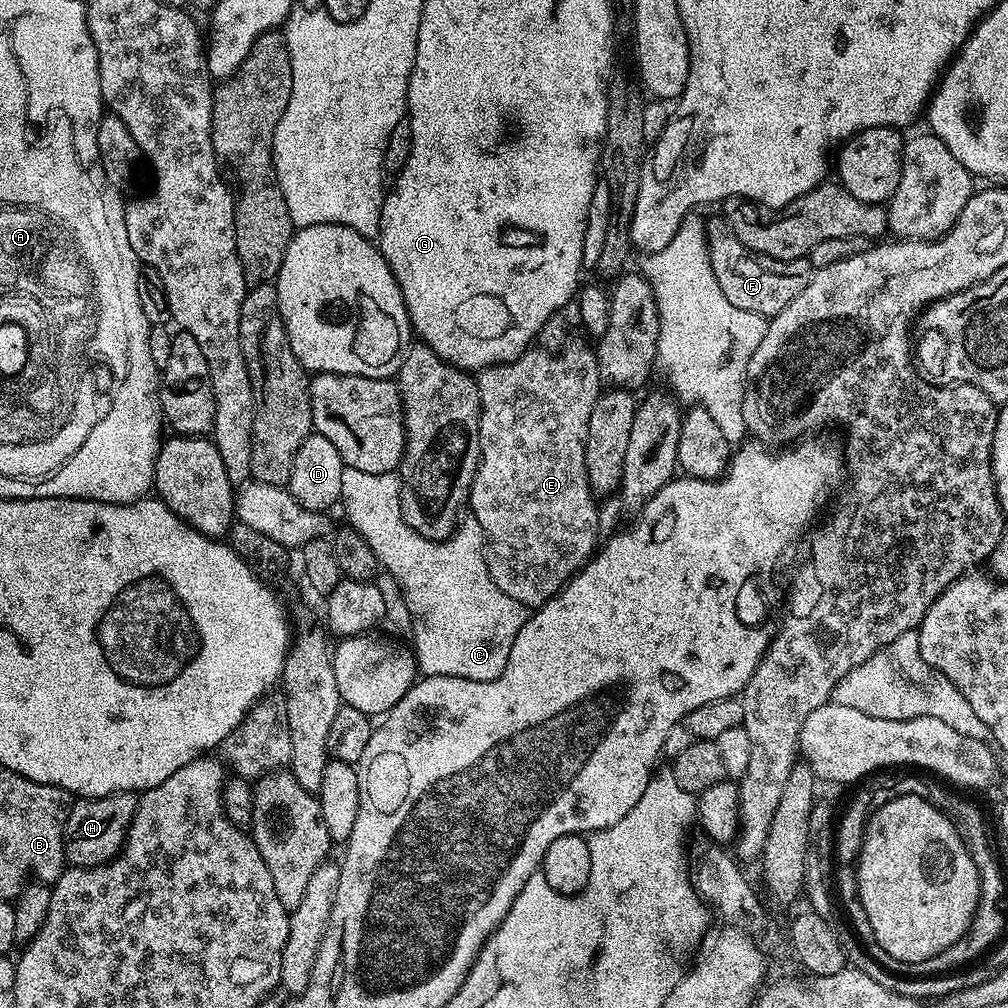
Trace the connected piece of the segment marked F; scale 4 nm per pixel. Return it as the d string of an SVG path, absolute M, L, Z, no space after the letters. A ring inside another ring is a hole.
M723 218L707 221L706 237L714 278L718 278L722 294L726 294L726 299L738 306L738 310L750 310L759 316L771 318L786 310L786 306L790 306L790 302L794 302L794 298L798 298L798 294L802 294L810 282L814 269L807 258L775 260L769 256L758 256L748 251L742 242L738 242L732 227Z

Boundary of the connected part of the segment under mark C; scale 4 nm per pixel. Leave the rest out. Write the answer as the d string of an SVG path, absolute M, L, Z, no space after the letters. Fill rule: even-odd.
M345 467L342 474L342 494L339 503L344 504L347 523L376 552L377 565L390 573L402 590L406 610L410 610L412 634L410 647L415 655L419 671L424 676L458 676L467 680L493 680L506 670L510 658L510 646L518 638L526 619L526 609L514 598L502 594L494 586L484 557L484 531L478 526L478 518L465 515L456 525L455 532L447 540L431 540L410 531L400 509L400 478L396 472L368 474L366 470ZM408 536L408 552L396 552Z

